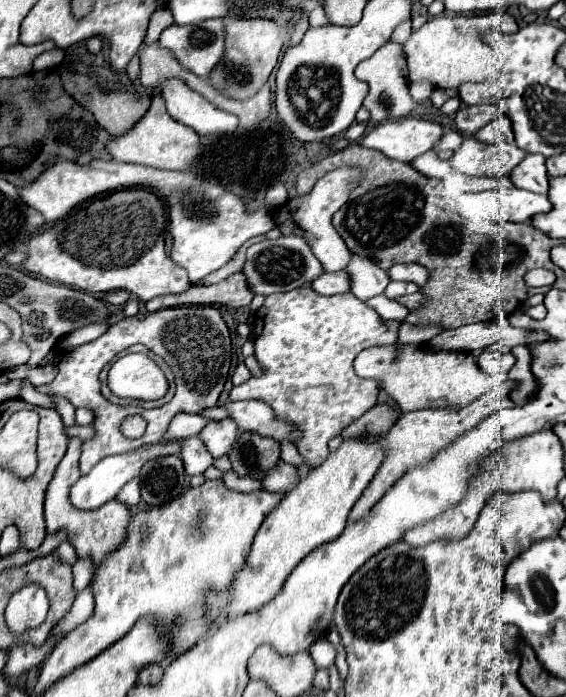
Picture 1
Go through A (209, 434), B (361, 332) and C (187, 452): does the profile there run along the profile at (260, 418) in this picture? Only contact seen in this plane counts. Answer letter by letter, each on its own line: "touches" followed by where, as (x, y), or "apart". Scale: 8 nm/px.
A: touches (235, 422)
B: touches (273, 413)
C: apart

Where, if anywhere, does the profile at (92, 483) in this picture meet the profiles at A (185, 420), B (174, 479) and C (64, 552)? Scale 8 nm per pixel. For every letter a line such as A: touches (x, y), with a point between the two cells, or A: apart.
A: touches (170, 440)
B: touches (153, 459)
C: apart

